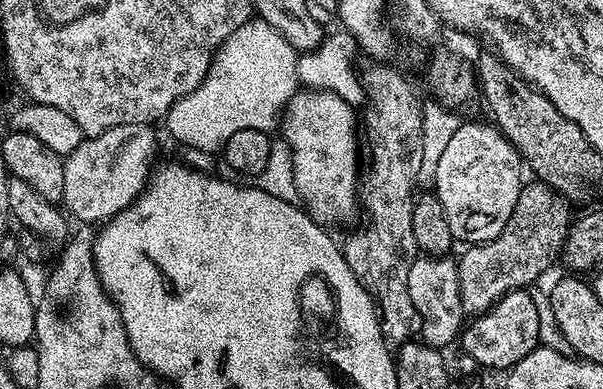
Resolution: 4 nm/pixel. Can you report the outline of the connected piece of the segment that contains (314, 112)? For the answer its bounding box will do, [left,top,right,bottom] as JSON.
[282,88,362,227]

